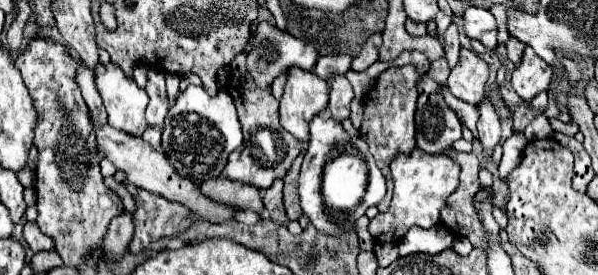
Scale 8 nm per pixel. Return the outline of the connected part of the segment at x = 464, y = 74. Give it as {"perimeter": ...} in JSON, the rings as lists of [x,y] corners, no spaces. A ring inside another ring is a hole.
{"perimeter":[[[461,47],[459,63],[449,73],[447,87],[457,99],[467,101],[471,105],[477,105],[485,97],[487,77],[489,77],[487,63],[471,49]]]}

